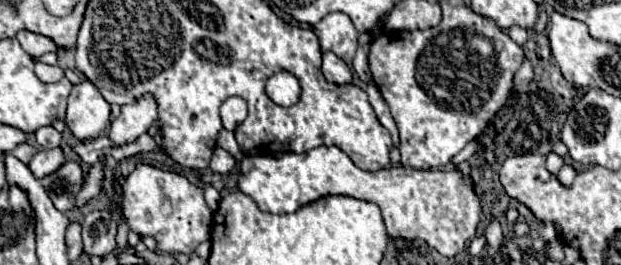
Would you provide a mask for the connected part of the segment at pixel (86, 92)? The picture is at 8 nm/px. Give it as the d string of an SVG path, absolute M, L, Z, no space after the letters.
M86 79L72 87L64 121L76 139L96 139L110 123L110 105Z

